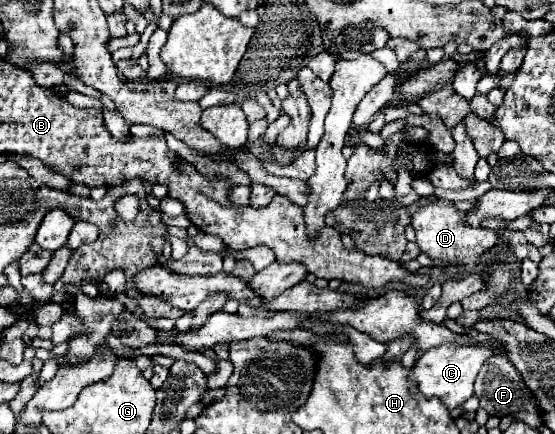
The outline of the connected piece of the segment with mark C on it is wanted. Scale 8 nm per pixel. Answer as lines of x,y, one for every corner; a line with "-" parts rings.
442,344
442,346
436,346
436,348
424,352
420,358
416,358
416,362
410,370
410,380
416,382
416,388
422,396
426,396
426,398
438,396
450,410
454,410
472,396
474,378
488,356
490,356
490,350
484,346

